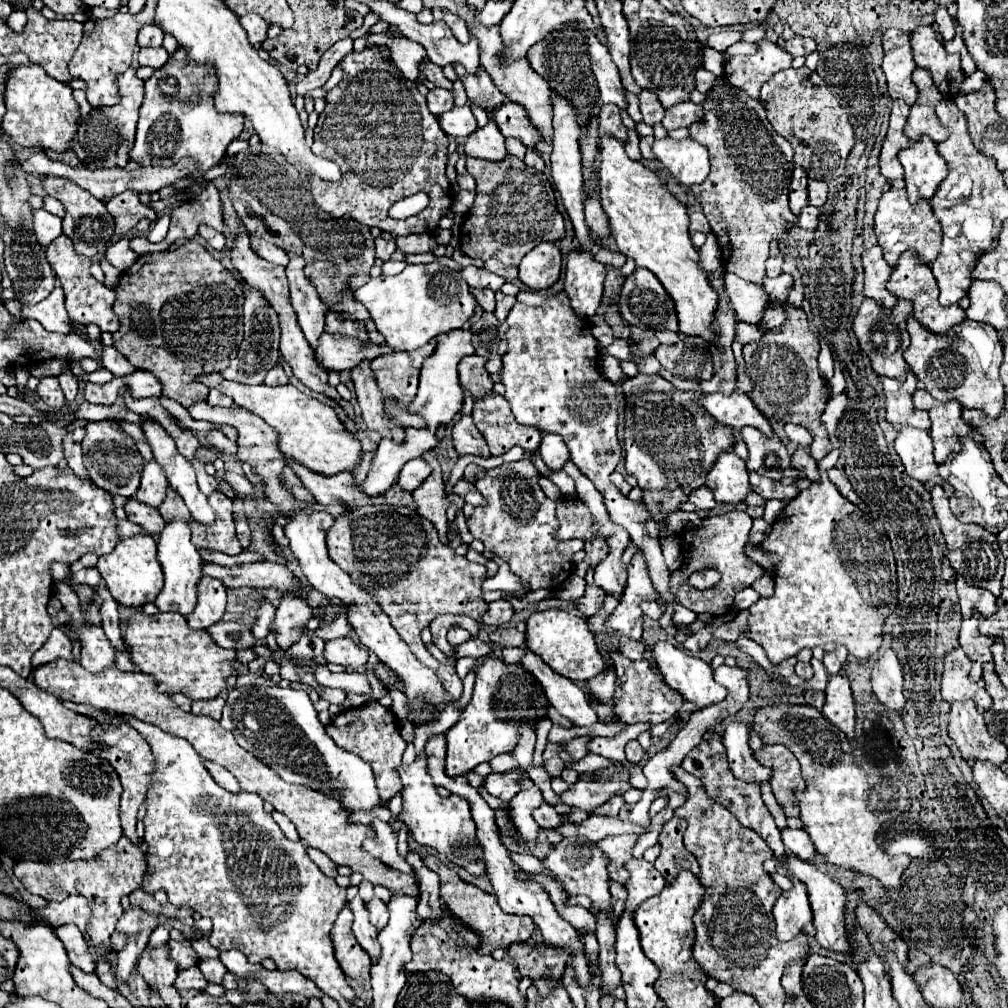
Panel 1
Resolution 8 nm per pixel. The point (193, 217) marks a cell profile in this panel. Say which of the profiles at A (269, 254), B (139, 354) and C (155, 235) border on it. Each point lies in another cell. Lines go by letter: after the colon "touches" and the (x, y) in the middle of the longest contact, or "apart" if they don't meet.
A: apart
B: touches (160, 251)
C: touches (166, 234)

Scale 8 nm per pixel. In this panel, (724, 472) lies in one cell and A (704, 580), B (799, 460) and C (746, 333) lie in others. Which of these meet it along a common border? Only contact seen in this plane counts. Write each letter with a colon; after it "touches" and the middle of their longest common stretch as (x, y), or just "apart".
A: apart
B: apart
C: apart

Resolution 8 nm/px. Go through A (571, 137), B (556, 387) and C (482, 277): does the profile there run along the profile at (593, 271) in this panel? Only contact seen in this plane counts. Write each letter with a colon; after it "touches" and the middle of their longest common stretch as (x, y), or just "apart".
A: touches (586, 250)
B: touches (573, 309)
C: apart

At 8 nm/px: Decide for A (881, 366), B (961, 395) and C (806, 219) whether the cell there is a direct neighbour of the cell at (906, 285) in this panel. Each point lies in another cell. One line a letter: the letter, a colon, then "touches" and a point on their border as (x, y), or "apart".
A: touches (909, 302)
B: touches (926, 327)
C: apart

